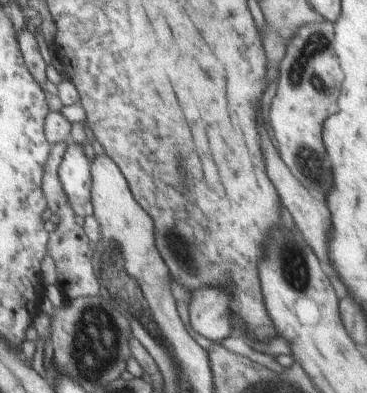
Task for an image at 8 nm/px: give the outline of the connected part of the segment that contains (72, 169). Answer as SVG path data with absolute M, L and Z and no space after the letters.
M81 140L79 145L68 142L69 148L59 169L59 176L69 204L80 217L93 215L95 212L92 162L96 159L96 155L90 161L88 155L84 153L83 144L85 144L84 140Z

